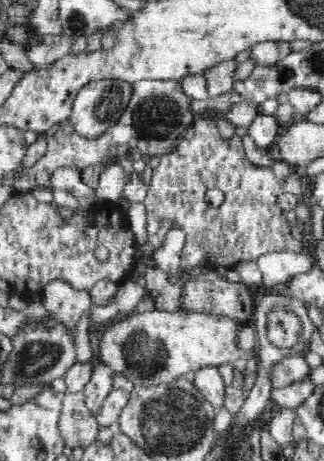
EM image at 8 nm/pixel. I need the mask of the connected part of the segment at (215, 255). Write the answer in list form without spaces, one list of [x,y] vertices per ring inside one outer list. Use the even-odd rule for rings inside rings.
[[[212,118],[194,120],[191,126],[186,128],[182,138],[175,143],[174,150],[159,157],[158,166],[152,171],[147,196],[143,201],[148,210],[148,243],[157,249],[164,242],[170,229],[182,229],[186,236],[180,261],[182,271],[194,267],[235,267],[242,260],[256,261],[269,252],[304,252],[302,239],[292,234],[287,213],[278,206],[280,194],[304,196],[297,173],[294,174],[294,180],[284,182],[272,172],[272,169],[252,164],[244,153],[243,138],[234,135],[226,140],[218,132],[217,122]],[[208,190],[222,190],[224,202],[220,206],[208,204]]]

